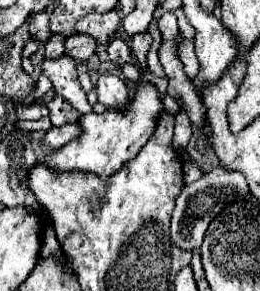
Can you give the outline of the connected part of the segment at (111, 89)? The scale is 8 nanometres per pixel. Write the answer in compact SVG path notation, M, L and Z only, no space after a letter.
M101 74L97 80L97 94L99 94L99 102L103 106L109 106L113 110L127 110L131 98L129 98L129 90L125 86L125 82L119 76L113 74Z

